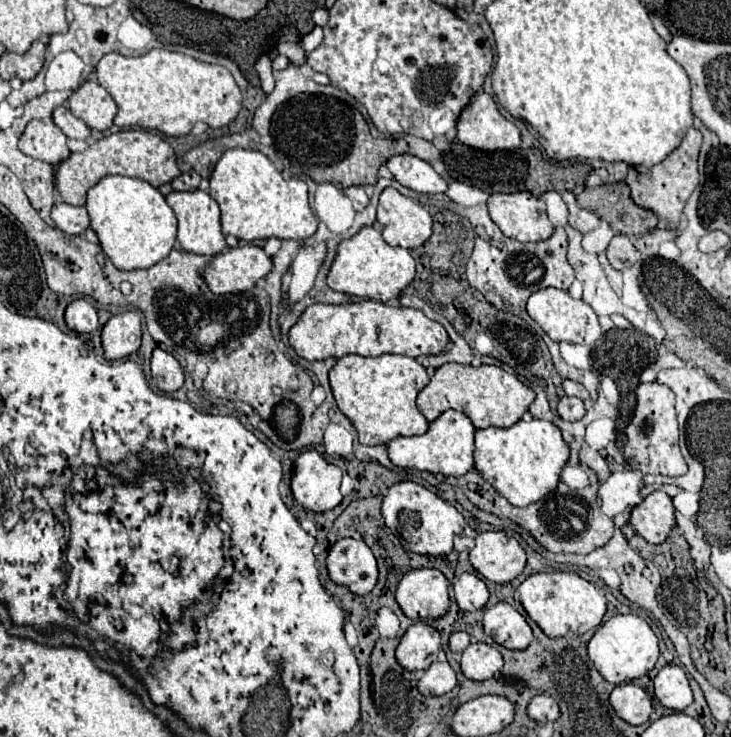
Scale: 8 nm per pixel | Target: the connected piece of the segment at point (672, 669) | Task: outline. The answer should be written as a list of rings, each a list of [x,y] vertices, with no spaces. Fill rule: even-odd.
[[[668,664],[656,674],[654,692],[662,706],[678,712],[692,704],[692,688],[688,684],[684,670],[676,664]]]

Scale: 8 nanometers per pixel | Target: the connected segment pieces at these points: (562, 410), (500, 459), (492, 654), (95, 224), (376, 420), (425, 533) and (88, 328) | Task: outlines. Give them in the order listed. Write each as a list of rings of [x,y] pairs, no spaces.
[[[564,396],[558,402],[558,416],[564,420],[580,420],[584,416],[584,402],[580,398]]]
[[[524,416],[510,428],[476,430],[474,462],[476,470],[502,494],[512,506],[530,506],[556,490],[562,468],[570,458],[570,448],[562,438],[562,430],[548,420]]]
[[[472,642],[464,652],[460,660],[460,668],[466,678],[470,680],[486,680],[492,676],[498,676],[504,666],[502,654],[484,642]]]
[[[106,176],[102,178],[94,188],[88,190],[88,202],[86,210],[90,216],[90,226],[96,230],[100,238],[100,246],[104,254],[110,258],[110,262],[118,270],[138,270],[138,268],[150,268],[156,262],[164,260],[176,242],[176,216],[174,210],[168,206],[166,198],[160,194],[158,188],[148,184],[146,180],[138,178],[126,178],[126,176]]]
[[[348,354],[330,370],[330,386],[338,408],[354,424],[358,440],[364,446],[388,444],[398,436],[416,436],[428,430],[428,420],[416,406],[416,396],[430,382],[426,368],[416,360],[400,354],[364,358]]]
[[[398,482],[390,486],[388,494],[384,496],[382,504],[382,516],[386,526],[400,538],[406,540],[412,552],[416,554],[448,554],[452,552],[452,542],[458,534],[462,534],[466,520],[464,516],[448,502],[438,498],[428,488],[414,484],[414,482]]]
[[[72,300],[66,308],[66,324],[74,332],[94,332],[98,328],[96,308],[86,300]]]

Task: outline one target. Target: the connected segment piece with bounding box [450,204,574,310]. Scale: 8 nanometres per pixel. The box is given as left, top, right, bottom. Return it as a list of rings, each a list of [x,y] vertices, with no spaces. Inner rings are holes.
[[[450,204],[450,208],[454,212],[458,212],[460,216],[468,218],[476,230],[476,246],[466,264],[466,276],[468,276],[468,282],[472,288],[482,292],[482,286],[478,286],[478,282],[490,282],[490,290],[500,294],[512,306],[524,310],[530,294],[534,294],[542,288],[548,288],[548,286],[568,290],[570,284],[574,282],[574,270],[566,258],[568,236],[562,226],[556,226],[554,234],[542,242],[524,244],[514,238],[506,238],[500,232],[500,228],[488,216],[486,204],[478,204],[474,208],[462,208],[458,204]]]

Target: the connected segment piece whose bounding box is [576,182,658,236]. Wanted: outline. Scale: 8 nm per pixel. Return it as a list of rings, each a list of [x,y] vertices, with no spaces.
[[[606,182],[598,188],[586,188],[576,200],[620,234],[642,236],[658,226],[658,216],[652,210],[636,206],[630,198],[630,188],[624,182]]]

